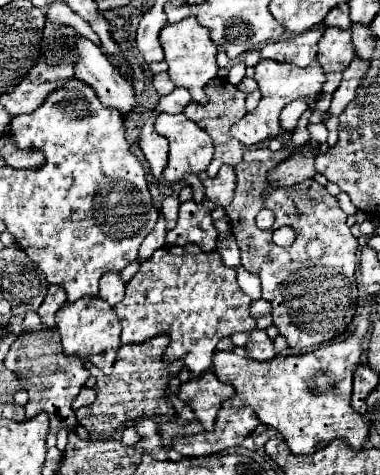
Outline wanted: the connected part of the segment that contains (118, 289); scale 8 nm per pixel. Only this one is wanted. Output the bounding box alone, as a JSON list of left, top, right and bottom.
[99,272,125,306]

